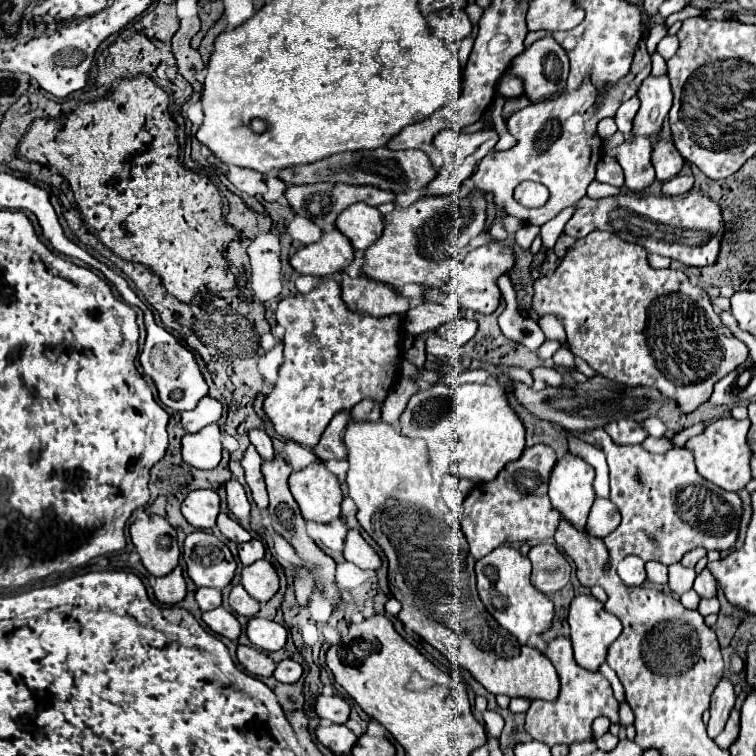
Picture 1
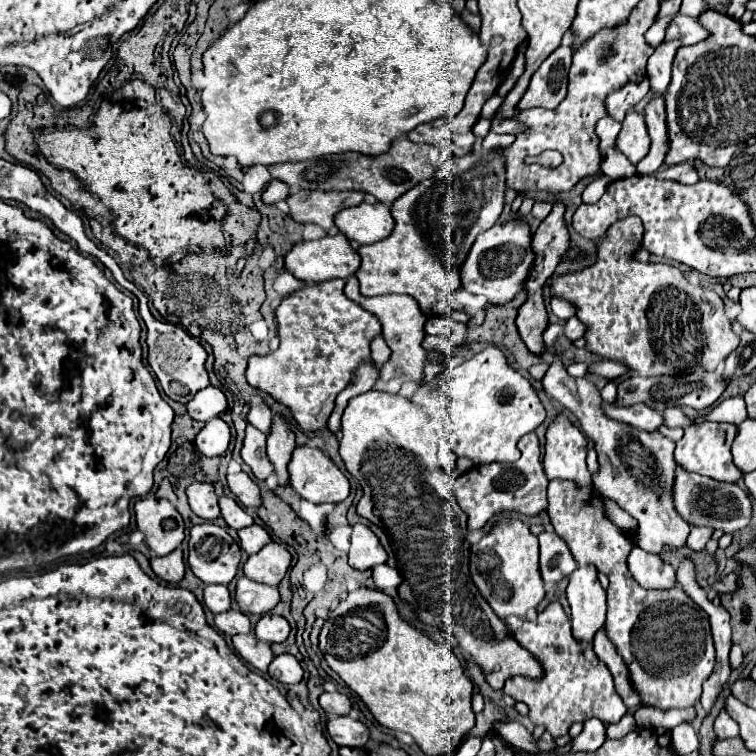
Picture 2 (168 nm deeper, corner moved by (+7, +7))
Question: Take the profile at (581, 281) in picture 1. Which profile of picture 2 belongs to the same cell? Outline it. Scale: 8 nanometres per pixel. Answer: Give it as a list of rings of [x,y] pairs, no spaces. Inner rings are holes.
[[[627,217],[617,221],[607,237],[599,245],[599,261],[579,273],[569,273],[553,279],[553,295],[571,301],[577,307],[577,317],[589,325],[585,339],[587,349],[605,359],[617,359],[639,375],[691,375],[699,369],[713,371],[727,355],[737,349],[739,337],[731,329],[731,321],[725,315],[725,303],[715,291],[707,291],[699,285],[691,285],[687,277],[667,263],[639,263],[631,257],[639,249],[643,225],[639,217]]]

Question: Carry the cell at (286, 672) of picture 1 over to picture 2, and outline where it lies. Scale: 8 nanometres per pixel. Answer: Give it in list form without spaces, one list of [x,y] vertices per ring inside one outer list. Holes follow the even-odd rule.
[[[285,653],[285,655],[279,655],[279,657],[273,659],[273,663],[269,665],[269,675],[279,683],[295,685],[303,679],[305,673],[303,673],[301,663],[293,655]]]

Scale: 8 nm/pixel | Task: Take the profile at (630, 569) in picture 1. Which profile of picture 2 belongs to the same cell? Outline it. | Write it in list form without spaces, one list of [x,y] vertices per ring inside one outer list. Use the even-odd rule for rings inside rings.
[[[635,547],[629,555],[629,571],[645,589],[673,589],[677,585],[677,575],[671,563],[639,547]]]

